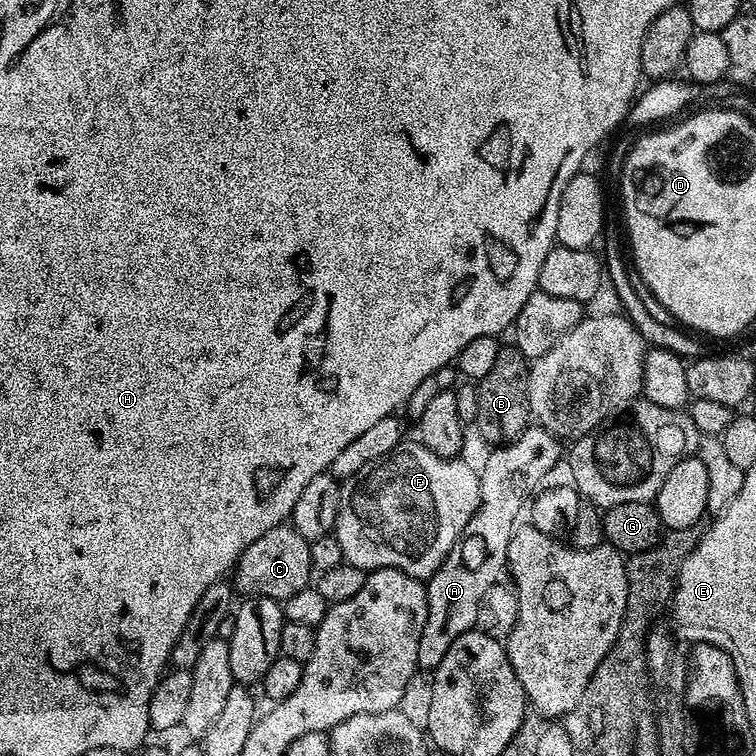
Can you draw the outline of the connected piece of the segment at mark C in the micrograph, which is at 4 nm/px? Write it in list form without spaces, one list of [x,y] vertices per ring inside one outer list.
[[[287,523],[274,526],[266,530],[266,534],[258,538],[258,542],[250,542],[250,546],[246,546],[236,563],[235,576],[234,588],[237,593],[244,592],[245,597],[265,596],[282,602],[290,598],[290,594],[298,594],[298,590],[309,587],[314,576],[312,545]]]

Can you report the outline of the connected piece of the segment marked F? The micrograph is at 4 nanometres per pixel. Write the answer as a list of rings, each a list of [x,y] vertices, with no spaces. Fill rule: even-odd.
[[[402,442],[393,452],[386,454],[382,458],[378,458],[374,462],[370,462],[366,466],[362,466],[362,470],[358,470],[355,478],[347,481],[340,490],[340,509],[338,510],[338,522],[334,529],[334,535],[337,542],[342,546],[342,554],[347,563],[358,566],[365,570],[375,570],[378,568],[397,568],[406,574],[417,578],[427,578],[436,573],[442,561],[446,558],[446,554],[450,549],[456,547],[456,539],[462,534],[462,530],[470,522],[470,518],[475,514],[477,506],[480,505],[480,477],[477,469],[471,468],[464,461],[464,458],[449,458],[439,456],[430,451],[424,444],[419,442]]]

